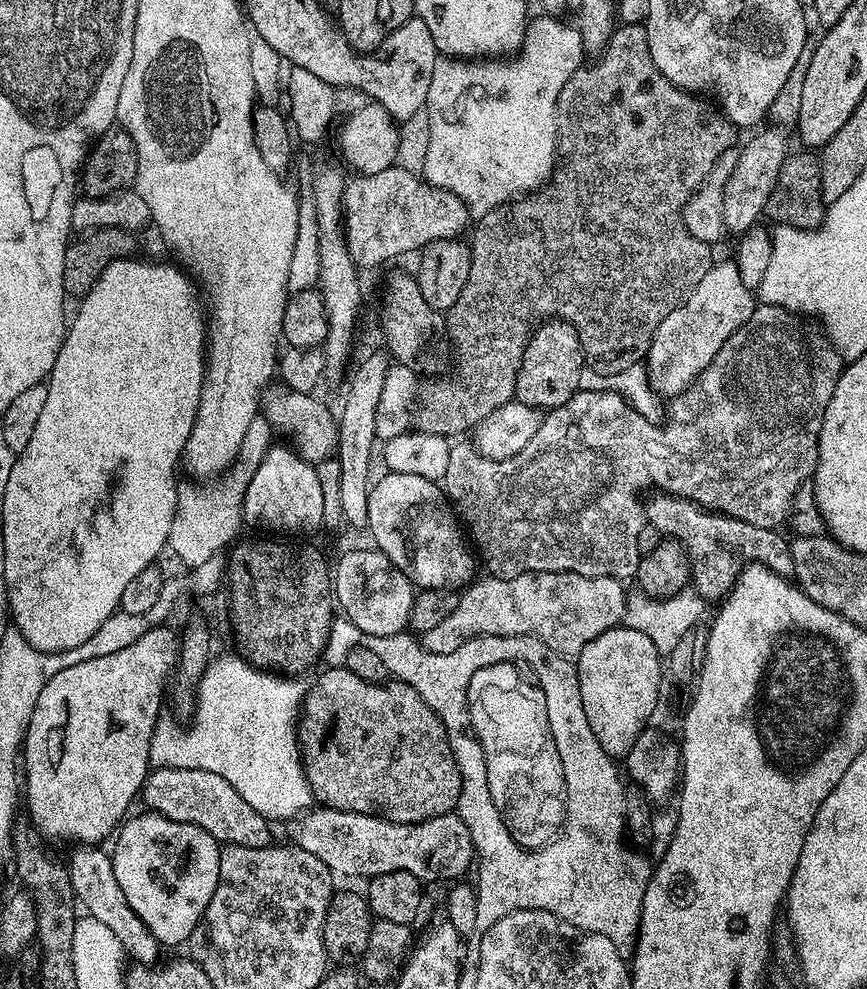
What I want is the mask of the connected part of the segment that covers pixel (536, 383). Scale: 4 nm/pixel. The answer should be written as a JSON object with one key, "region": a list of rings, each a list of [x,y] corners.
{"region":[[[549,318],[528,339],[516,379],[515,399],[521,404],[541,410],[562,408],[581,387],[580,371],[585,371],[580,339],[570,324]]]}

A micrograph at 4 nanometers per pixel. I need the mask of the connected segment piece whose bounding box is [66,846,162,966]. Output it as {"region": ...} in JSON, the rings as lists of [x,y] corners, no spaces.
{"region":[[[76,846],[73,849],[72,857],[66,860],[66,867],[70,882],[73,883],[73,894],[83,911],[98,918],[98,922],[103,922],[135,963],[155,965],[161,959],[159,956],[162,946],[154,938],[154,934],[146,930],[142,918],[138,918],[138,914],[134,914],[134,910],[126,902],[126,894],[122,894],[122,886],[118,886],[118,878],[114,878],[111,855],[107,851],[103,852],[103,847],[100,846]]]}

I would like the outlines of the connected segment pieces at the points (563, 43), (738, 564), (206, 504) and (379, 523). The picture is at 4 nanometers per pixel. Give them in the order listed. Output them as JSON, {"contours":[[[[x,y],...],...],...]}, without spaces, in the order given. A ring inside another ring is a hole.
{"contours":[[[[540,14],[527,25],[524,33],[524,43],[519,52],[511,58],[440,58],[434,66],[434,78],[430,78],[430,94],[426,105],[428,112],[428,145],[424,148],[424,172],[422,176],[427,183],[438,190],[451,194],[453,197],[460,196],[460,200],[473,212],[476,218],[485,216],[490,210],[501,208],[525,194],[531,194],[541,187],[553,175],[557,167],[556,159],[556,103],[558,94],[562,94],[562,86],[570,78],[570,74],[578,71],[586,60],[584,43],[580,37],[580,31],[571,23],[563,24],[563,19]]],[[[667,494],[653,495],[652,501],[644,504],[644,515],[647,523],[652,524],[660,531],[661,537],[677,540],[686,550],[688,561],[692,567],[691,583],[696,593],[706,602],[719,602],[727,596],[733,586],[736,585],[738,574],[748,564],[764,564],[772,572],[779,576],[792,576],[792,550],[789,541],[783,540],[779,531],[771,528],[759,528],[750,526],[750,522],[742,522],[738,518],[723,516],[720,512],[709,512],[707,508],[701,508],[693,500],[687,500],[681,496]]],[[[257,414],[246,438],[240,447],[240,454],[231,468],[225,472],[222,485],[212,487],[208,495],[192,486],[177,491],[176,517],[171,523],[167,547],[176,554],[177,558],[190,570],[202,567],[216,552],[223,551],[237,539],[237,532],[242,528],[243,507],[246,486],[254,471],[261,464],[262,458],[271,448],[274,433],[269,420],[263,414]]],[[[385,471],[383,475],[368,493],[367,531],[376,539],[375,547],[384,552],[417,589],[460,590],[473,583],[478,560],[441,485],[435,480],[418,478],[418,474]]]]}

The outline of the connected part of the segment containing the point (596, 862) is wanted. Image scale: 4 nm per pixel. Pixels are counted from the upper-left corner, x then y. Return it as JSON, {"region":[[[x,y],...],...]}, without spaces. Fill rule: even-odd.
{"region":[[[405,630],[393,636],[367,637],[366,647],[378,654],[384,663],[385,673],[393,672],[399,683],[418,690],[426,706],[440,715],[448,732],[448,741],[454,750],[454,758],[460,764],[460,777],[464,780],[458,815],[466,830],[470,830],[473,847],[478,853],[474,880],[484,880],[484,876],[488,876],[488,880],[496,880],[496,884],[488,884],[492,892],[476,892],[476,896],[492,896],[492,900],[496,900],[496,908],[492,908],[492,912],[484,908],[484,900],[477,900],[476,932],[482,934],[490,930],[494,922],[511,912],[521,912],[525,904],[544,904],[544,900],[552,904],[554,894],[556,900],[568,900],[568,904],[560,904],[560,912],[564,912],[566,922],[581,932],[610,938],[622,954],[627,953],[635,945],[640,930],[642,902],[653,865],[648,864],[646,857],[635,856],[620,841],[626,836],[623,814],[626,788],[624,784],[620,785],[620,776],[612,765],[615,764],[613,757],[602,750],[598,738],[594,738],[594,730],[590,730],[590,722],[586,722],[575,663],[567,656],[559,656],[550,646],[532,636],[479,636],[458,646],[458,650],[451,654],[434,654],[425,652],[423,643],[411,631]],[[495,661],[518,662],[526,668],[526,682],[544,700],[549,737],[554,738],[558,746],[558,758],[568,787],[566,811],[570,834],[566,865],[556,876],[564,879],[564,892],[560,892],[560,884],[547,879],[538,882],[538,876],[532,876],[522,868],[522,862],[532,866],[532,856],[514,854],[494,808],[488,802],[482,802],[492,796],[486,784],[489,779],[488,755],[478,729],[470,724],[470,718],[466,718],[465,691],[473,673]],[[474,800],[480,800],[480,806],[476,804],[474,808]]]}

